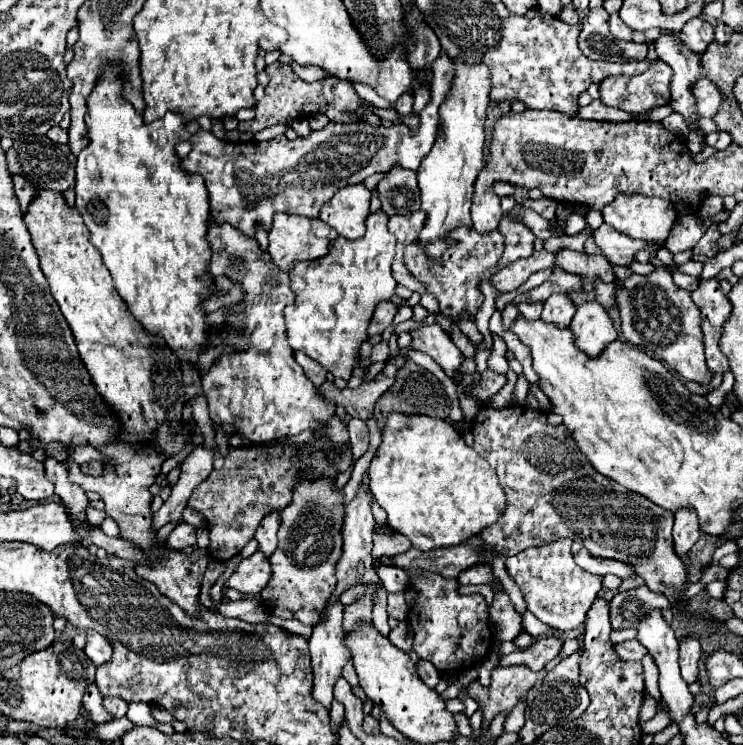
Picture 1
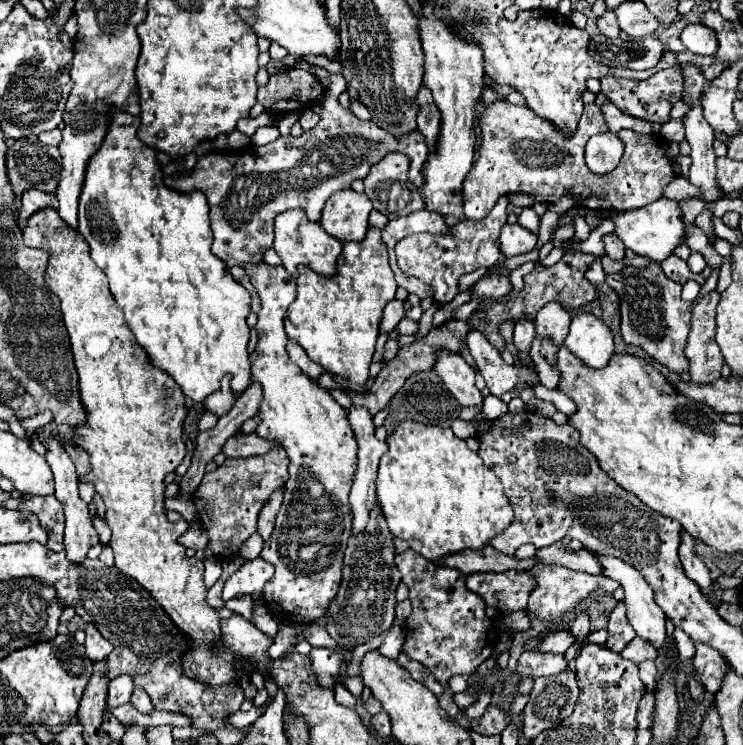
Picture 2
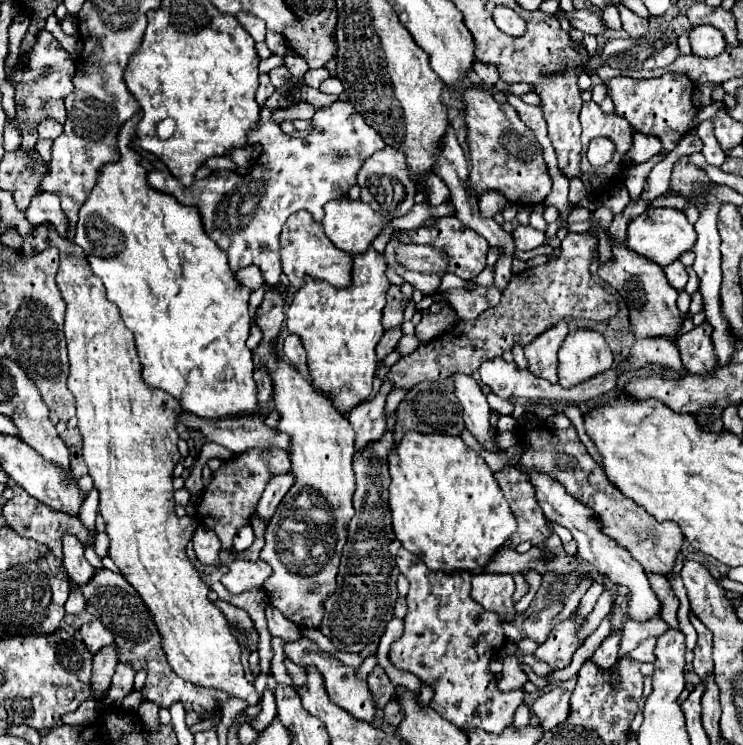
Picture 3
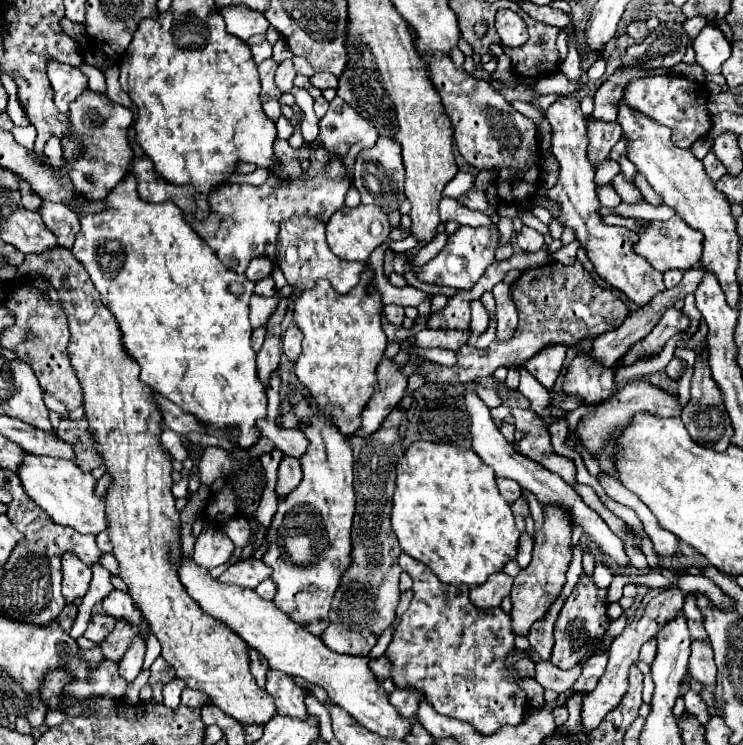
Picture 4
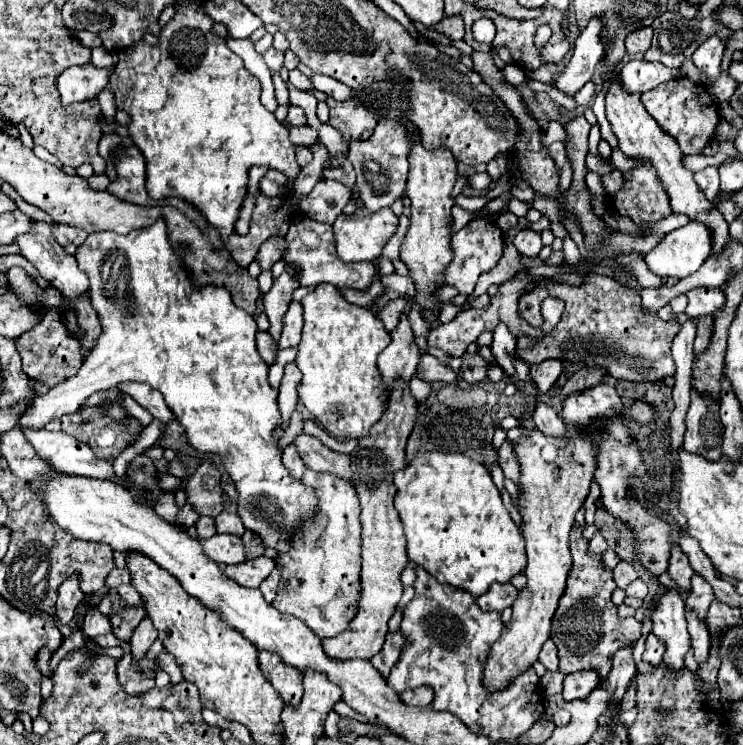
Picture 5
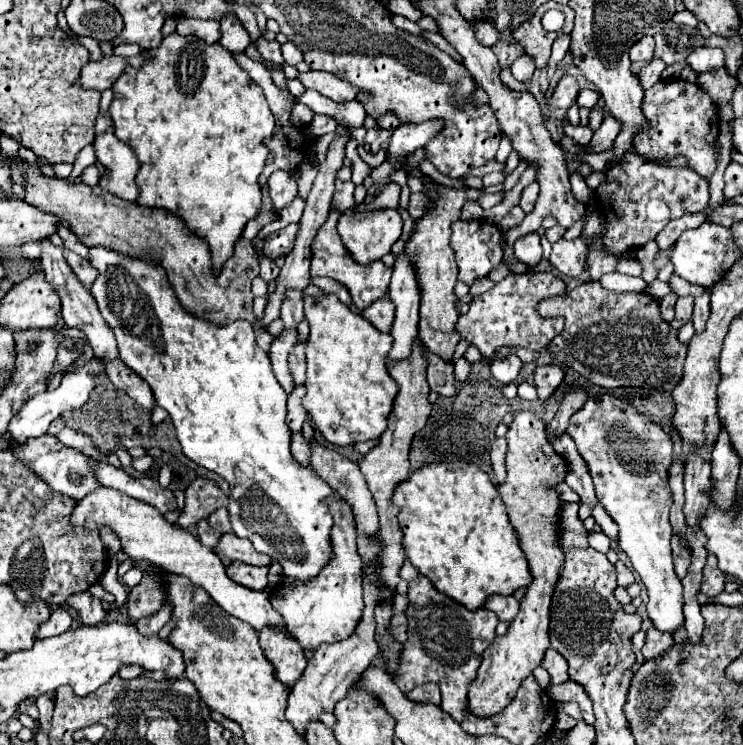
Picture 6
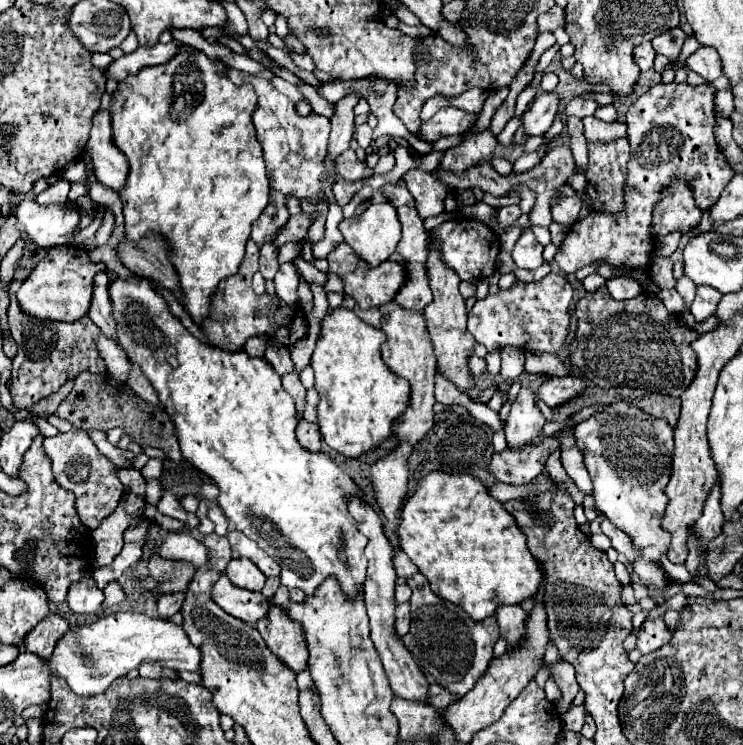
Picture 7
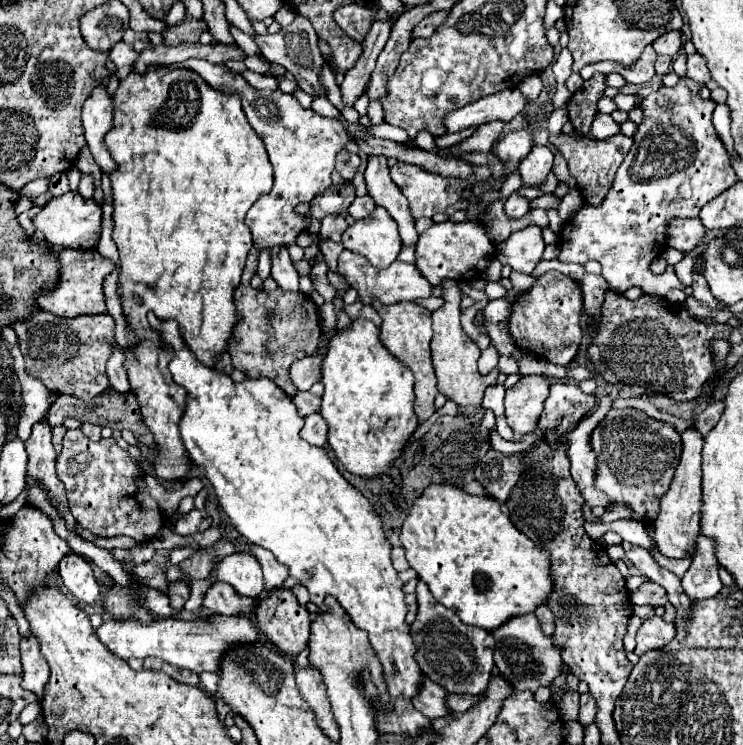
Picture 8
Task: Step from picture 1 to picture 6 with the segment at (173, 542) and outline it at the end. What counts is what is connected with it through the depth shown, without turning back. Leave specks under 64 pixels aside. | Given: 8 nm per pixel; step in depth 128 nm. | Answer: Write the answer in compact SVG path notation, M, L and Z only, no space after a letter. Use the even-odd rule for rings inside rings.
M222 534L222 538L218 540L214 552L220 556L220 558L228 558L228 560L240 560L240 562L246 562L246 564L252 564L252 566L266 566L270 564L270 556L266 554L260 554L252 548L252 542L250 540L244 540L244 538L238 538L236 534Z

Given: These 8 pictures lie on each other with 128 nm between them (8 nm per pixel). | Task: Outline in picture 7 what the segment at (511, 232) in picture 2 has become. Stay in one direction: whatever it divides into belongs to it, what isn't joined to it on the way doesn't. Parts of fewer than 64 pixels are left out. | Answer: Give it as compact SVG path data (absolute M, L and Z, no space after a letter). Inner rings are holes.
M528 228L516 242L514 250L512 250L512 258L516 262L518 268L528 268L528 270L534 270L538 266L542 266L544 258L542 258L542 250L544 246L536 242L532 230Z

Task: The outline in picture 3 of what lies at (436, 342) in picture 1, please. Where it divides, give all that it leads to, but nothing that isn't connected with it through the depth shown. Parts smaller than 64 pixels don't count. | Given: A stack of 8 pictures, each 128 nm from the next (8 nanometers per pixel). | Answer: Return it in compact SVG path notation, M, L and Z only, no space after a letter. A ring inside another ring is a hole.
M456 374L450 376L454 382L454 392L456 398L462 406L462 414L464 414L464 422L466 428L476 436L476 440L488 448L488 450L496 450L492 444L492 436L496 434L488 422L490 418L490 406L486 402L486 396L482 394L478 382L472 376L464 376L464 374Z

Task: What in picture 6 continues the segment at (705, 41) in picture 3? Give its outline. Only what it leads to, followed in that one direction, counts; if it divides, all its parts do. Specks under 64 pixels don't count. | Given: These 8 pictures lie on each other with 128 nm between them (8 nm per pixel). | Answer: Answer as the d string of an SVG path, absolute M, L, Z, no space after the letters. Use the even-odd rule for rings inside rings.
M696 48L688 56L688 64L698 74L708 72L708 70L716 70L724 64L724 52L720 48Z

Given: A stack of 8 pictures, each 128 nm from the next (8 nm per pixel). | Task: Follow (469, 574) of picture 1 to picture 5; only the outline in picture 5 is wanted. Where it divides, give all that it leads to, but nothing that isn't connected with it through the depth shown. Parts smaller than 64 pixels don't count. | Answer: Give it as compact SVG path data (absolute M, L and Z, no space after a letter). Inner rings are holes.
M510 582L508 584L492 584L492 588L488 588L488 592L484 592L484 596L476 598L476 604L482 610L502 612L504 608L512 606L516 594L518 594L518 590Z

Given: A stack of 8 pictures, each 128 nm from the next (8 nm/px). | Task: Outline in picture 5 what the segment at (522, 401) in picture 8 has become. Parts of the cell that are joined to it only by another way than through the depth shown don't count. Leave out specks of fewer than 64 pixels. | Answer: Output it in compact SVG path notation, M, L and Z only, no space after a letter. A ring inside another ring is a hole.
M522 420L520 426L528 430L528 436L516 442L522 484L522 536L526 540L528 554L528 566L524 574L528 584L518 592L516 604L512 604L512 618L488 654L484 670L484 684L488 690L500 690L508 686L514 676L532 666L538 660L542 644L550 636L550 620L558 608L560 596L564 594L566 578L572 568L570 530L576 512L582 508L590 492L590 480L596 470L596 444L592 444L592 440L588 440L580 428L568 428L566 436L556 440L534 428L532 420Z

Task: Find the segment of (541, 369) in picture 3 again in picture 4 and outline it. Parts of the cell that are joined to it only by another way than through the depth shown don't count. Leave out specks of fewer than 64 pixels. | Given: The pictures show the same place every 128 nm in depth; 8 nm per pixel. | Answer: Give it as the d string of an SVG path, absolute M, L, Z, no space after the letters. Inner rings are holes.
M552 344L548 348L542 348L532 360L524 362L524 368L544 386L552 388L556 378L560 376L562 364L566 358L566 346L564 344Z

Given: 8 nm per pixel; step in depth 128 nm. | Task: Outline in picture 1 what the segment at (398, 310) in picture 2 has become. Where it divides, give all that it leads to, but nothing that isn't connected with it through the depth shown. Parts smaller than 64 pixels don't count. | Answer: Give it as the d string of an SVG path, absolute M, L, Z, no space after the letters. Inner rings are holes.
M380 302L380 304L376 306L376 312L374 312L370 324L368 324L368 334L370 334L370 336L382 334L382 332L390 326L396 310L398 310L396 304L392 304L392 302Z

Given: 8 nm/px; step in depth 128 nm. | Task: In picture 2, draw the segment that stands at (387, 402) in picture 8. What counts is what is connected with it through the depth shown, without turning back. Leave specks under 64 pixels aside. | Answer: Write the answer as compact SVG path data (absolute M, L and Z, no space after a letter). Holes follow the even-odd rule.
M370 226L360 244L344 244L334 276L320 276L308 266L298 268L298 296L286 312L286 334L326 372L340 374L348 382L364 386L378 338L382 310L394 298L396 288L382 232L380 228Z

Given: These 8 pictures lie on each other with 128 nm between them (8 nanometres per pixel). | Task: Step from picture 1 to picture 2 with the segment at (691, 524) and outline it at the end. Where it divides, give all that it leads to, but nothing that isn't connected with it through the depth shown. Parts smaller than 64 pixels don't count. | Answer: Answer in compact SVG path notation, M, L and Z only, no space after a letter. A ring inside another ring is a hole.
M682 532L680 536L680 560L682 560L682 566L684 566L684 572L690 580L694 580L700 590L708 596L708 600L718 606L712 598L712 578L710 578L710 572L708 568L704 566L704 562L694 554L694 544L696 540L692 540L692 536L688 536L688 532Z

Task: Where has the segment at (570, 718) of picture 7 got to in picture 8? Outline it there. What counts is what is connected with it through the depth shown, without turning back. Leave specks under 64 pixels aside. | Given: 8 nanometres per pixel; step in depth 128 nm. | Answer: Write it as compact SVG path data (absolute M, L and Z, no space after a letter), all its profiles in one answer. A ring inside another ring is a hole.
M586 692L580 696L580 716L578 716L578 722L580 724L592 724L594 722L594 716L596 716L596 702L592 700L592 696Z

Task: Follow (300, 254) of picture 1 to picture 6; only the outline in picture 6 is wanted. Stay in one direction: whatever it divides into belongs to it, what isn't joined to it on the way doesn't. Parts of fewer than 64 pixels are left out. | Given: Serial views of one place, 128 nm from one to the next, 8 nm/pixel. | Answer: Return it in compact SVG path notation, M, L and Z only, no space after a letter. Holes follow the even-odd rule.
M330 212L328 220L318 228L316 238L312 240L312 266L310 266L310 276L328 276L338 280L340 284L344 284L348 290L352 290L352 300L354 304L364 310L368 308L374 300L382 298L382 294L388 290L390 284L390 276L392 276L392 268L384 266L382 260L372 262L368 266L360 266L352 260L352 256L346 252L338 232L336 232L336 222L338 222L340 214L338 212Z

